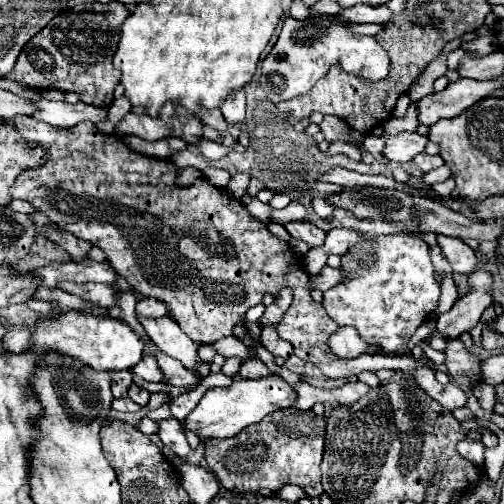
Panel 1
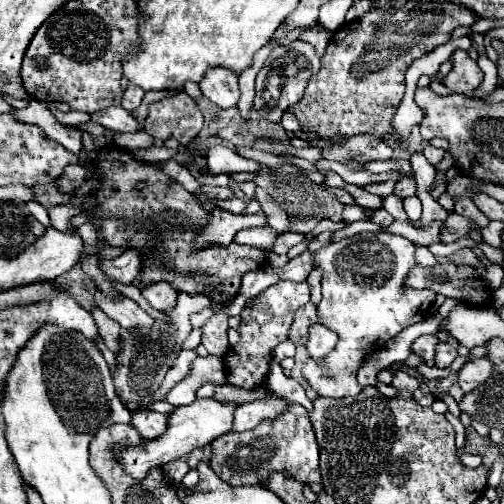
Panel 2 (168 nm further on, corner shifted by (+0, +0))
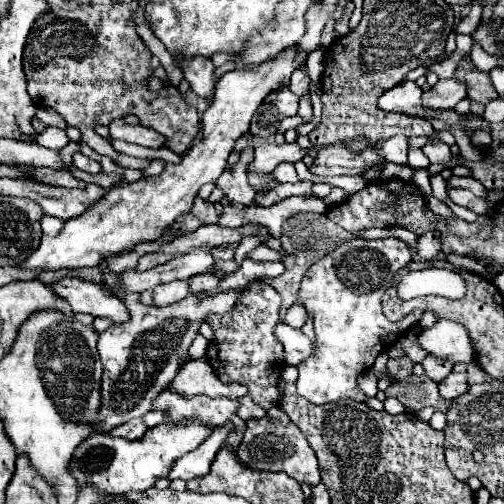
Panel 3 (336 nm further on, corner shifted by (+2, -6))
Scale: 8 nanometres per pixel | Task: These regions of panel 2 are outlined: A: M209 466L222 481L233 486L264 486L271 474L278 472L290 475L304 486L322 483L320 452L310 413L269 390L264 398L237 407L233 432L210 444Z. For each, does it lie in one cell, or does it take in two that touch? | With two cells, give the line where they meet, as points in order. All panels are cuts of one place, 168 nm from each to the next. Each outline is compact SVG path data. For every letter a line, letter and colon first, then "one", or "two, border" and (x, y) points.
A: two, border (291, 404), (273, 418), (265, 419), (253, 428), (233, 432)

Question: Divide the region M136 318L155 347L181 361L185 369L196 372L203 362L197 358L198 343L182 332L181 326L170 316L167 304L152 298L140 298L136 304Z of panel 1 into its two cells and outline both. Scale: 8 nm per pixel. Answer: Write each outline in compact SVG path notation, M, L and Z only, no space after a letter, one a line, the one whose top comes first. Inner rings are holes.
M140 298L136 304L136 314L138 316L158 318L170 314L167 304L152 298Z
M170 314L158 318L137 315L136 318L159 351L181 361L191 373L196 372L196 368L203 363L197 358L199 345L182 332L181 326Z

